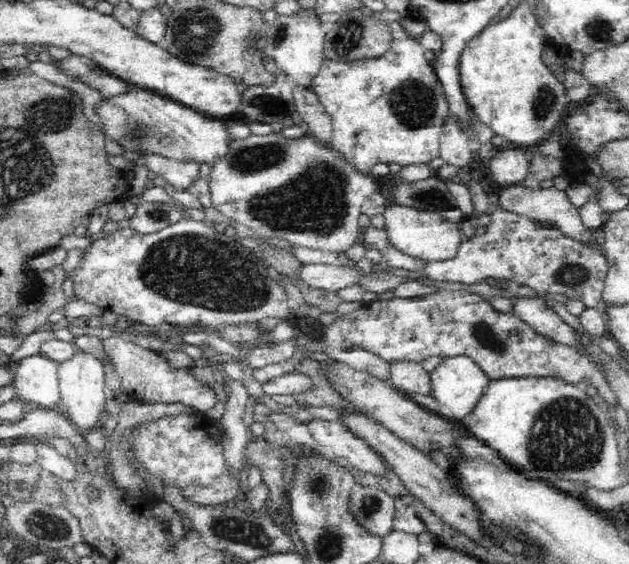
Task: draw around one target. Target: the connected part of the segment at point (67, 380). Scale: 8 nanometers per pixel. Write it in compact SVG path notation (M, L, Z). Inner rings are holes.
M76 350L71 358L64 359L58 363L58 377L60 388L60 401L56 404L55 409L61 410L68 415L68 418L81 429L99 428L103 421L103 406L105 406L105 370L101 359L87 351Z

